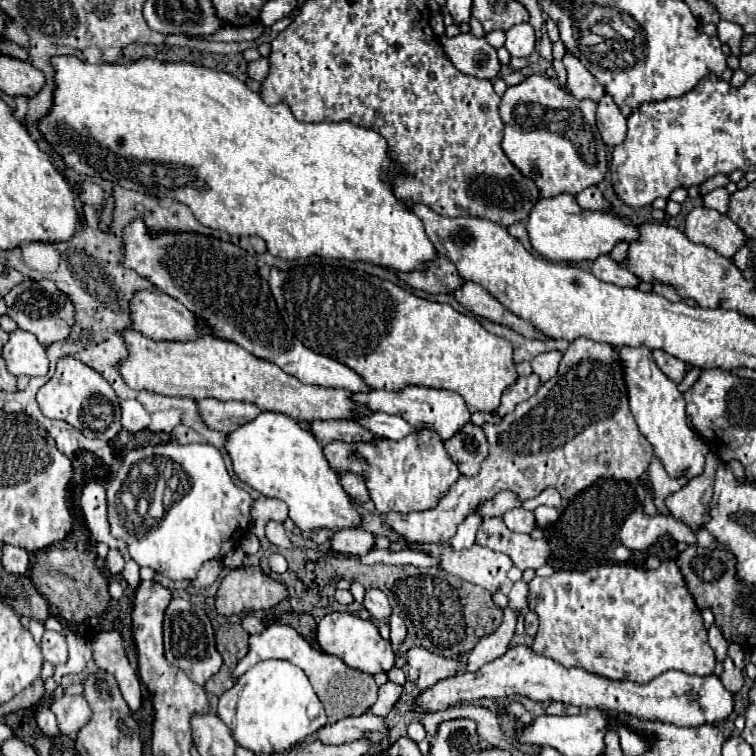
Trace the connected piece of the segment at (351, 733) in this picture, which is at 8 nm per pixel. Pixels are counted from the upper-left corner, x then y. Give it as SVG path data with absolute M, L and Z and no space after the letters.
M368 711L360 717L346 717L338 723L324 725L322 729L318 729L316 739L326 745L342 745L362 737L368 737L372 743L380 743L386 737L386 731L386 721Z

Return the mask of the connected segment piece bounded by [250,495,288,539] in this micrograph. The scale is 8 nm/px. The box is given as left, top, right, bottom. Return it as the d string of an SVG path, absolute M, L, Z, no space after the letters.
M260 495L254 501L252 509L250 509L250 517L252 517L250 531L260 539L266 533L266 523L268 521L278 521L278 523L284 523L286 521L288 509L284 509L284 503L282 501L276 501L272 497Z

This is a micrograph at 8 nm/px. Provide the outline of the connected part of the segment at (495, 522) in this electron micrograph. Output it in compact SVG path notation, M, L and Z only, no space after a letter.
M500 517L484 519L478 529L478 545L504 553L520 569L538 569L546 565L550 557L550 545L546 539L532 539L530 535L510 531Z

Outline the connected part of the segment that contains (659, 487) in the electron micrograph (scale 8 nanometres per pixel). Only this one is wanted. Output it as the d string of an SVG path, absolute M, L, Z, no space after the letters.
M652 459L646 475L650 481L652 481L652 487L654 487L654 493L656 493L656 507L658 507L658 513L664 513L668 515L666 507L664 507L664 497L678 491L680 487L684 487L688 481L686 479L670 479L668 473L662 469L662 463L658 459Z

